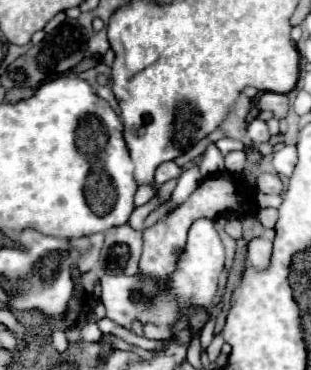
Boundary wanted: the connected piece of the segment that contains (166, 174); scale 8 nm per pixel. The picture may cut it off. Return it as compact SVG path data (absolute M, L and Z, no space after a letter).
M164 162L156 170L156 184L164 184L172 178L178 178L182 174L182 168L176 162Z

